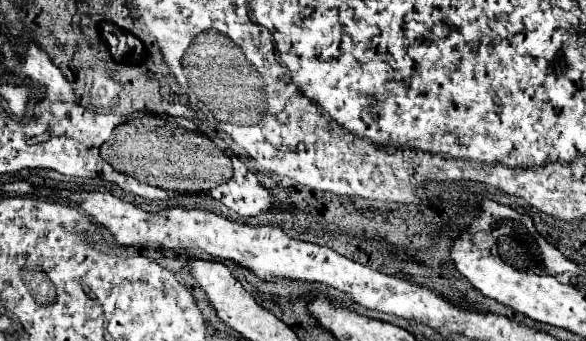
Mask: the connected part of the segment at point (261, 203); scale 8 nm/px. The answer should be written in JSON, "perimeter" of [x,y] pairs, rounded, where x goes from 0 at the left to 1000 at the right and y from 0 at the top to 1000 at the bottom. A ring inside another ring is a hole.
{"perimeter":[[[396,457],[394,475],[399,487],[399,525],[362,554],[358,572],[379,587],[382,601],[413,636],[440,630],[444,619],[461,613],[468,578],[457,572],[457,560],[406,460]]]}

